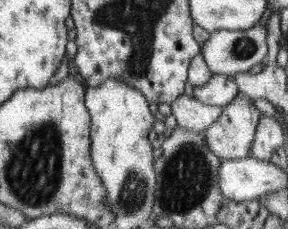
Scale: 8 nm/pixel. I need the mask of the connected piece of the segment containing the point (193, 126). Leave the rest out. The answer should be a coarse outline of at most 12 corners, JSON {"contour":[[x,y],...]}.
{"contour":[[185,93],[171,103],[177,126],[206,130],[223,107],[205,105]]}

